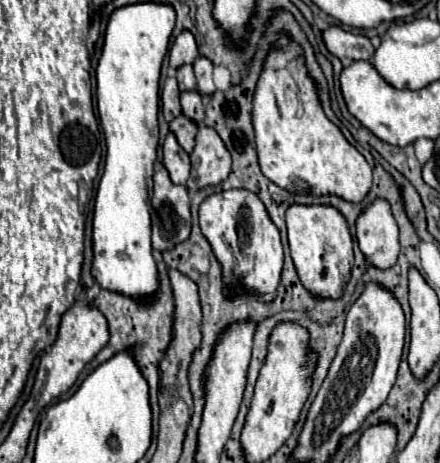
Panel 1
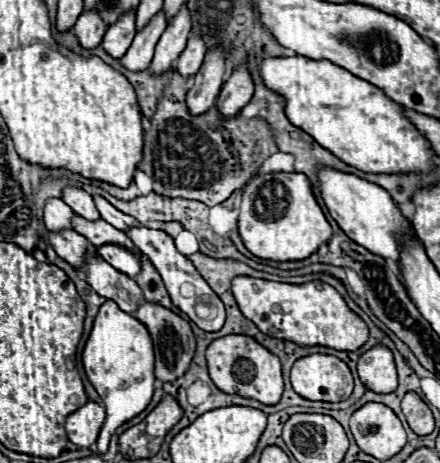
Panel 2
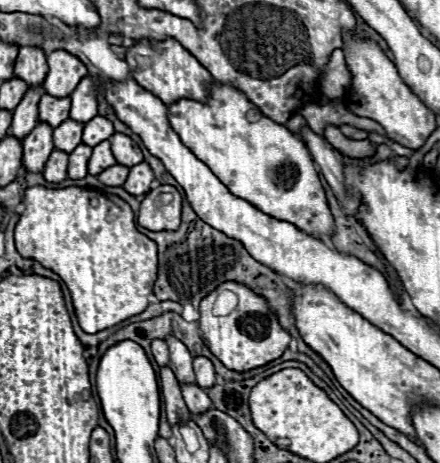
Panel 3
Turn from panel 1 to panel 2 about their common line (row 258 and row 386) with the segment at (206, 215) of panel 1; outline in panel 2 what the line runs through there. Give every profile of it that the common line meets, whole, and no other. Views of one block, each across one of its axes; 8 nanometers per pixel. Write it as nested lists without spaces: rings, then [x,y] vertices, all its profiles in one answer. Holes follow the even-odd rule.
[[[222,336],[206,348],[206,360],[210,378],[226,394],[240,394],[244,398],[254,398],[264,404],[280,402],[284,382],[282,382],[282,364],[280,358],[268,352],[262,344],[252,340],[252,336]]]

